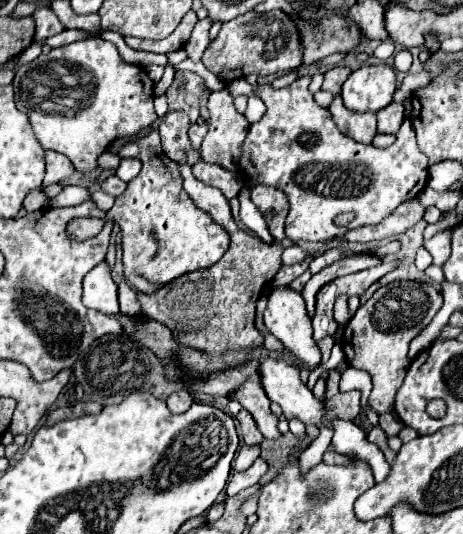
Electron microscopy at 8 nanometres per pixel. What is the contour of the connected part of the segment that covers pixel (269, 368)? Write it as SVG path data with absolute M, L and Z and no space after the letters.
M266 358L260 362L260 374L268 398L280 404L288 420L298 418L300 422L314 426L320 426L324 422L324 398L316 398L314 392L306 384L302 384L296 366L284 360Z

